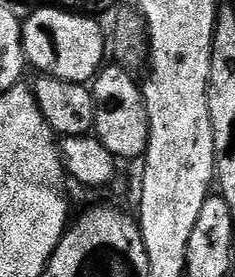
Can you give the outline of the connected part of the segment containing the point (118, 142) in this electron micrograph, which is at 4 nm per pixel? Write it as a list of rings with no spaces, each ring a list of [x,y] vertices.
[[[105,65],[101,67],[90,86],[92,100],[96,106],[95,138],[100,140],[117,160],[139,160],[148,150],[148,114],[144,104],[144,92],[141,84],[132,80],[133,72],[119,65]]]

